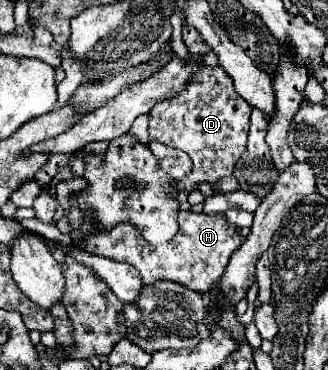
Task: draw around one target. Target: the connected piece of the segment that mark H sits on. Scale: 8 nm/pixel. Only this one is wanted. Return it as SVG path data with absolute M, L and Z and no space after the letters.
M180 211L178 223L180 223L178 235L164 245L152 247L138 233L138 229L134 229L130 223L122 223L112 231L94 231L88 239L82 241L82 247L92 255L130 263L132 267L138 269L146 285L154 285L156 281L166 279L166 281L180 283L190 291L206 295L210 287L218 281L218 277L222 277L230 255L242 245L242 237L236 233L236 227L232 227L226 221L224 215Z

